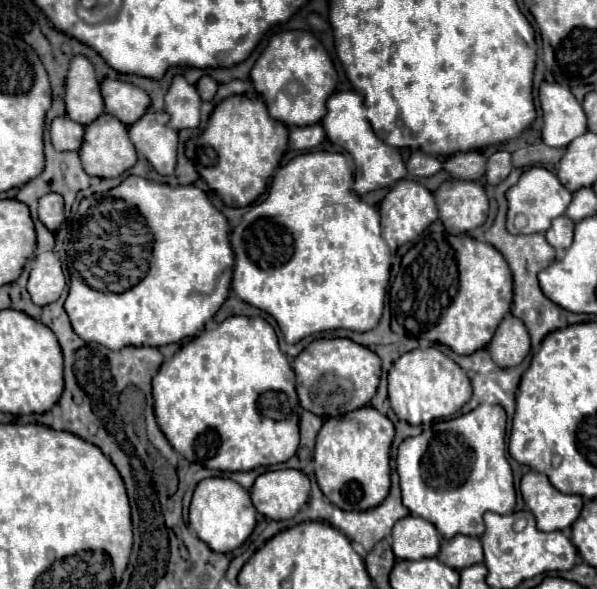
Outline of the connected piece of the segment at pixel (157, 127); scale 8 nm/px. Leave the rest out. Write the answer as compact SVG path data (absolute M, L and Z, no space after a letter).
M149 109L135 125L129 127L129 137L131 137L137 153L143 155L153 165L153 169L159 175L173 175L175 165L177 165L177 143L179 143L179 137L177 137L177 131L171 129L167 123L169 123L169 117L167 117L165 111L157 113L157 111Z

